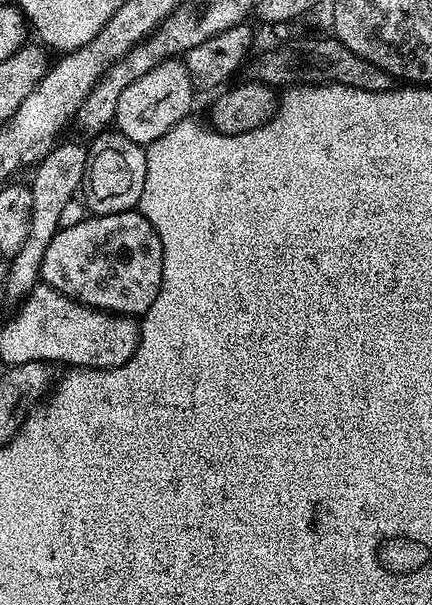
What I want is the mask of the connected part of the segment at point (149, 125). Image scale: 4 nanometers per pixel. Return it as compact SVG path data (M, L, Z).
M170 58L163 64L156 65L138 81L128 85L123 90L123 95L119 96L114 118L118 133L137 145L149 145L189 116L187 114L193 102L193 90L195 91L195 83L182 59Z

